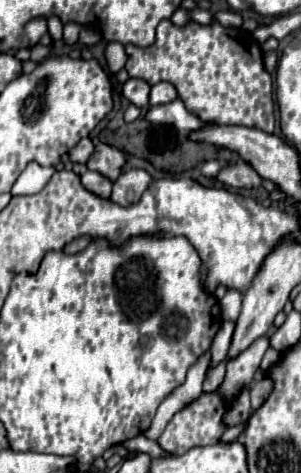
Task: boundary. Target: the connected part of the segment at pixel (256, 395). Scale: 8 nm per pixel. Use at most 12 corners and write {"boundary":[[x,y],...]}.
{"boundary":[[270,376],[250,386],[254,414],[270,396],[274,384]]}

